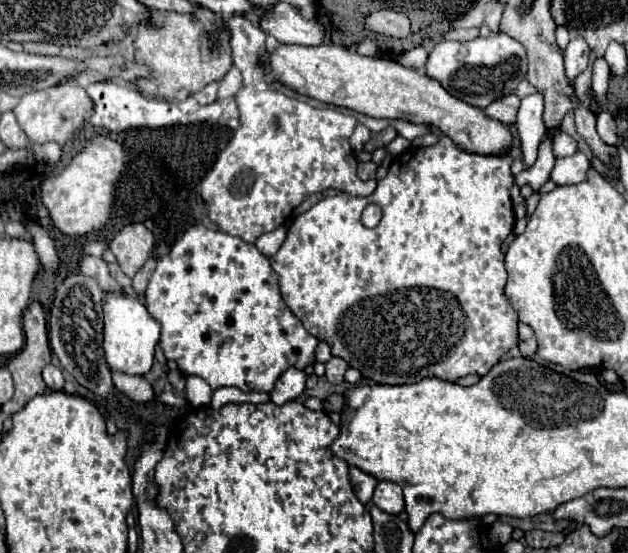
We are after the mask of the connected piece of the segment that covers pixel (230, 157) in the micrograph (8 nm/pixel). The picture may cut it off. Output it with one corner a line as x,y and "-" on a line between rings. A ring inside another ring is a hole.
231,16
227,20
227,26
231,32
233,64
243,72
243,86
235,96
241,112
241,128
235,132
231,142
219,154
213,168
205,174
205,178
199,184
199,194
209,210
209,218
215,224
219,224
223,232
243,238
245,242
255,242
261,234
279,228
309,194
335,188
351,196
369,196
375,190
377,182
375,180
363,182
357,178
357,160
353,148
349,146
349,136
353,134
357,120
333,108
313,108
307,102
289,98
273,90
263,80
265,70
261,66
265,56
267,34
259,26
255,26
249,18

